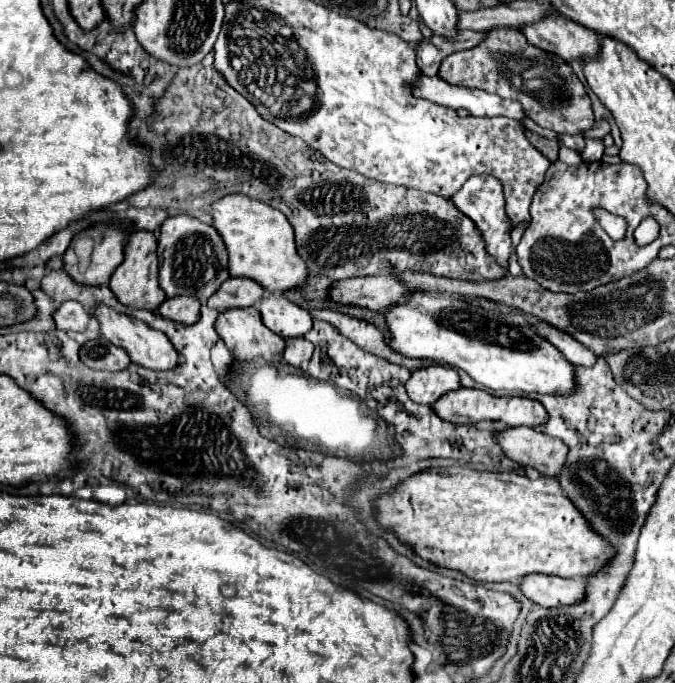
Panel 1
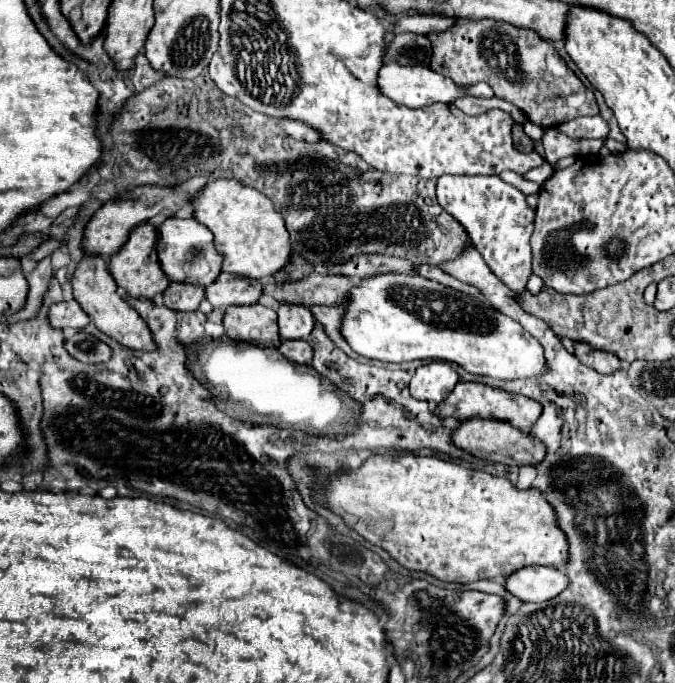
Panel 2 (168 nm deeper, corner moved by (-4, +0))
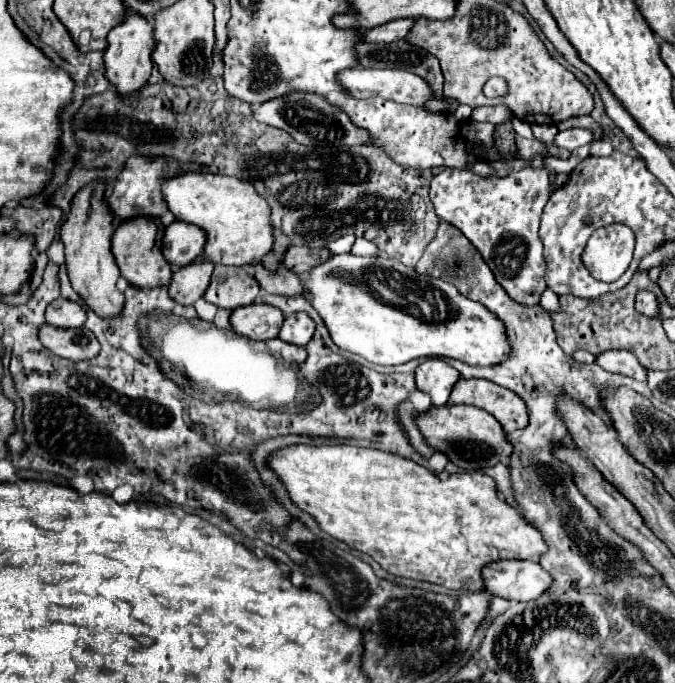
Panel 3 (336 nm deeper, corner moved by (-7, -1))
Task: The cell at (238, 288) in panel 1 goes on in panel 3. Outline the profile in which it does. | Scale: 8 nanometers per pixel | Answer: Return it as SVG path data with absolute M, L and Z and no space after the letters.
M216 266L212 282L204 292L204 300L216 304L218 308L240 308L256 300L260 292L258 282L244 266Z

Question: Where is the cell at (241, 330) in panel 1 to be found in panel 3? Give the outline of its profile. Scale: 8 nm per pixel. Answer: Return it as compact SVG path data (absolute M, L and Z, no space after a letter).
M262 302L240 306L232 310L230 316L232 330L250 340L270 340L278 336L282 322L284 322L282 312Z

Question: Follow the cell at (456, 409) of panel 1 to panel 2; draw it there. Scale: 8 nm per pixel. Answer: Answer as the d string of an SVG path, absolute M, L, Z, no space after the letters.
M459 381L455 385L455 389L447 395L445 401L441 401L435 409L437 417L455 417L455 419L475 419L475 417L485 417L485 419L499 419L499 421L509 421L511 425L529 431L531 425L535 425L535 421L539 419L541 413L541 405L533 399L521 397L521 395L513 395L501 389L493 389L481 383L465 383Z

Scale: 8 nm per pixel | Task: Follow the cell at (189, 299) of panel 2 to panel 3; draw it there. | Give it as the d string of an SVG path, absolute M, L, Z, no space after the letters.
M200 258L196 264L178 268L172 274L172 282L168 288L170 296L184 306L194 304L206 292L208 284L210 284L212 270L214 270L214 264L208 262L206 258Z

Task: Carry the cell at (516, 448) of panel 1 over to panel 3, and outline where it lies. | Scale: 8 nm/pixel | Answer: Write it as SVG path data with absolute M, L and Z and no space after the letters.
M454 404L454 406L432 406L428 412L420 412L414 418L424 442L444 452L450 462L464 470L482 470L488 466L494 466L496 462L508 464L512 446L506 440L506 434L502 426L496 422L494 416L486 414L486 410L466 406L466 404Z

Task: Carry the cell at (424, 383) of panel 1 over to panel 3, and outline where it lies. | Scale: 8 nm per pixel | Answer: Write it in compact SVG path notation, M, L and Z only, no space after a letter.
M430 358L416 368L416 386L432 398L434 406L448 402L452 386L458 382L460 374L442 358Z

